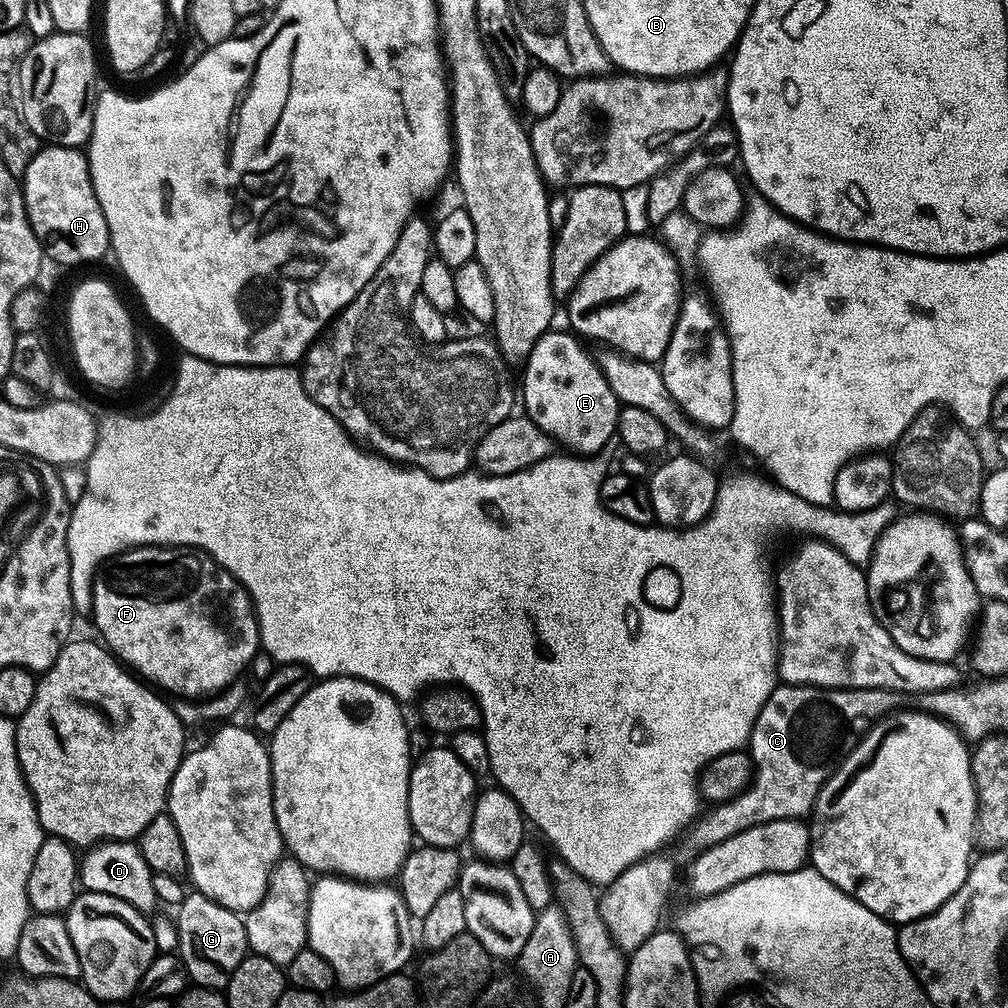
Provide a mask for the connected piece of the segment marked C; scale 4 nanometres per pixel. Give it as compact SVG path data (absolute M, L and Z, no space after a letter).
M781 683L759 708L758 718L751 724L752 782L741 796L717 803L713 812L699 819L701 845L717 844L762 822L807 817L815 809L818 794L835 772L837 763L856 749L856 743L873 722L879 722L897 711L903 705L900 704L903 700L906 700L905 693L894 692L890 688L818 688L815 684Z

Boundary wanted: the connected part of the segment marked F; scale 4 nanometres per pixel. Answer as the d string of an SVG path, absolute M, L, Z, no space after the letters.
M137 546L112 557L97 571L93 579L90 616L91 619L96 619L96 628L100 631L101 636L99 639L121 664L127 666L137 677L143 678L149 685L155 686L165 693L173 692L173 697L176 698L207 698L215 696L218 692L223 692L229 684L235 684L241 679L240 671L243 673L247 669L248 663L261 647L260 624L256 620L256 610L253 608L252 598L243 584L205 552L189 550L183 546Z

